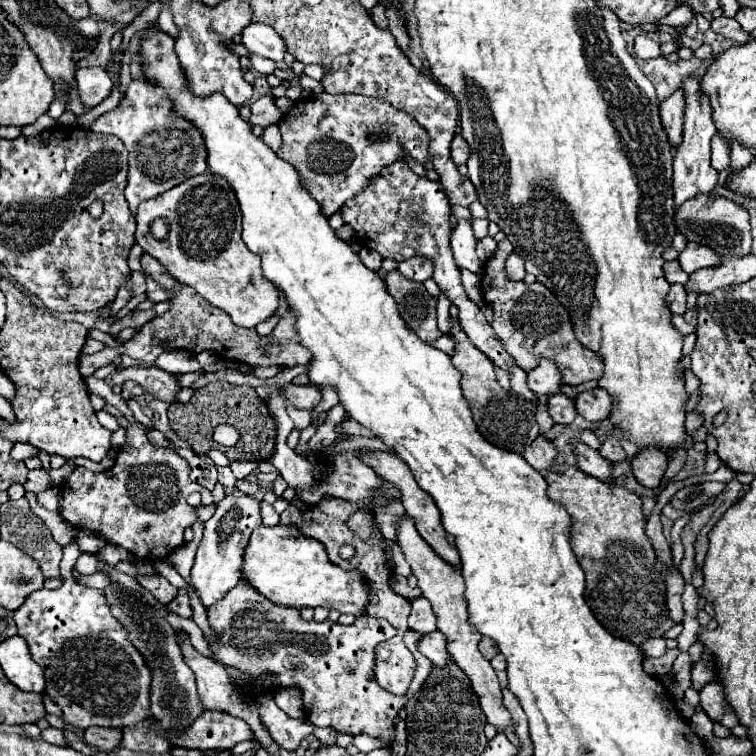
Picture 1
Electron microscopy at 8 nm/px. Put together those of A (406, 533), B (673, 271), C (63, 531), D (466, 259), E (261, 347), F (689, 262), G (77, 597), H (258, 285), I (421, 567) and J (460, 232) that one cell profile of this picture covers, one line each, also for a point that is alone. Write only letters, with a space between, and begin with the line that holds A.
A I
B
C
D J
E
F
G
H

